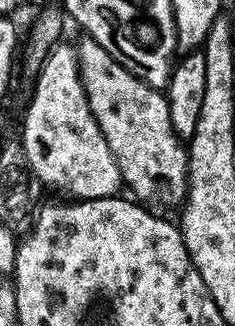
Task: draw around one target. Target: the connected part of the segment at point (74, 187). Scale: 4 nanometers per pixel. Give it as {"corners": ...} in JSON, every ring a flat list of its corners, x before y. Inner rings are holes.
{"corners":[[61,42,55,48,50,50,50,54,46,58,46,62,42,66,42,70,34,77,32,88,32,101,28,104,28,113,24,116,24,134,22,134,23,146,25,148,25,156,28,159,28,167,31,169,33,177,41,185,49,184,52,188,57,188,60,192,65,192,65,197,71,198,73,201,78,200,111,200,117,195,116,191,121,191,122,181,120,179,120,171,118,170,118,162,114,158,114,154,110,154,110,146,106,146,106,138,102,138,102,130,98,126,98,122,94,118,94,114,90,110,90,106,86,102,86,93,80,81,80,71,78,70,78,62,76,61,76,49,70,43]]}

